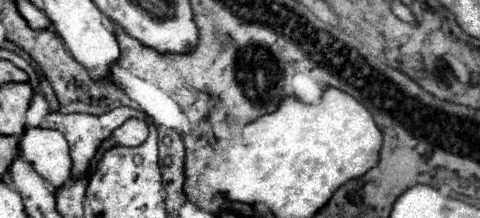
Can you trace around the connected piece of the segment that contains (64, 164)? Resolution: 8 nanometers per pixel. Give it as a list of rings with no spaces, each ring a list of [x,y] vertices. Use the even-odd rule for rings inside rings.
[[[28,127],[20,137],[20,157],[30,161],[34,171],[54,189],[62,187],[72,177],[72,157],[60,131]]]

